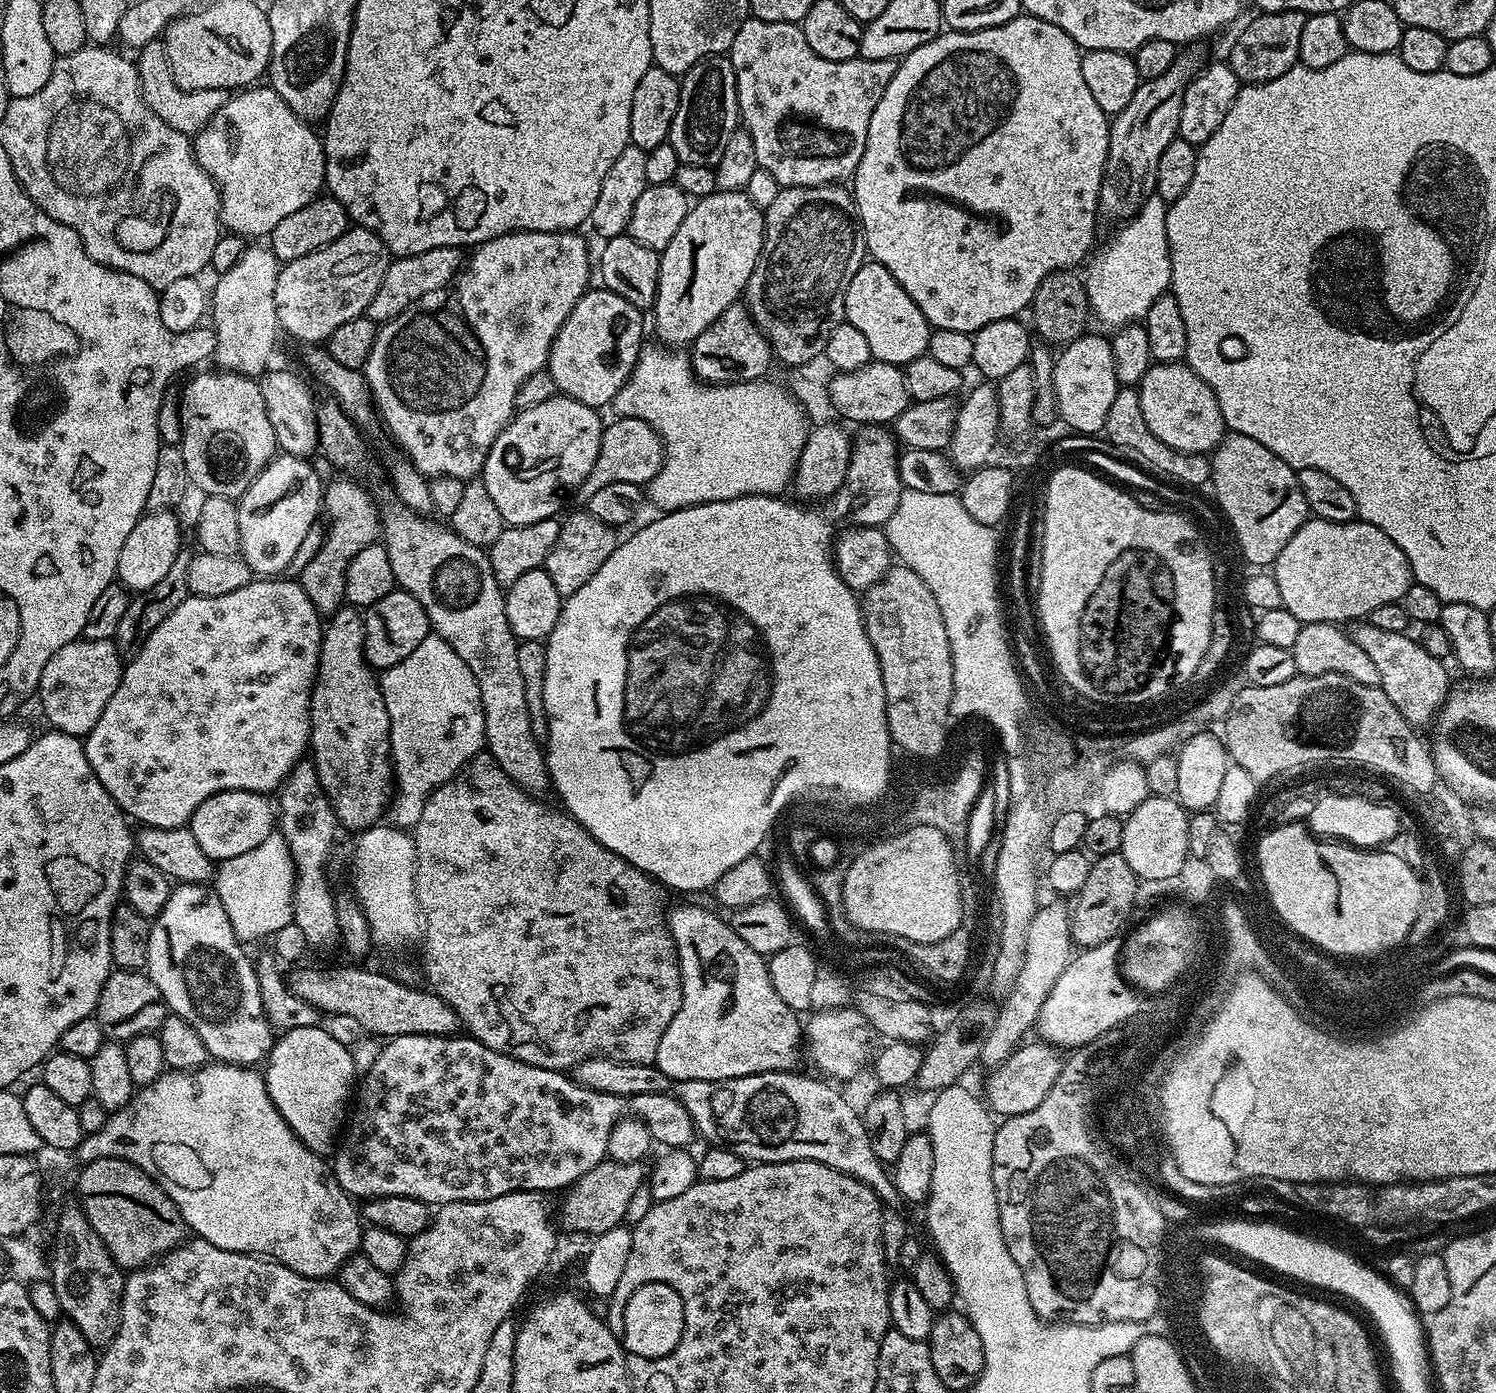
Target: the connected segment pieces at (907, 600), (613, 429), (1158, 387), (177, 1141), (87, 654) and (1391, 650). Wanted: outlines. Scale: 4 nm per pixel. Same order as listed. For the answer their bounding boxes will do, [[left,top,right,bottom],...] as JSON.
[[867,566,952,758],[574,416,664,502],[1138,363,1226,453],[132,1062,362,1280],[38,638,123,737],[1351,622,1450,730]]

